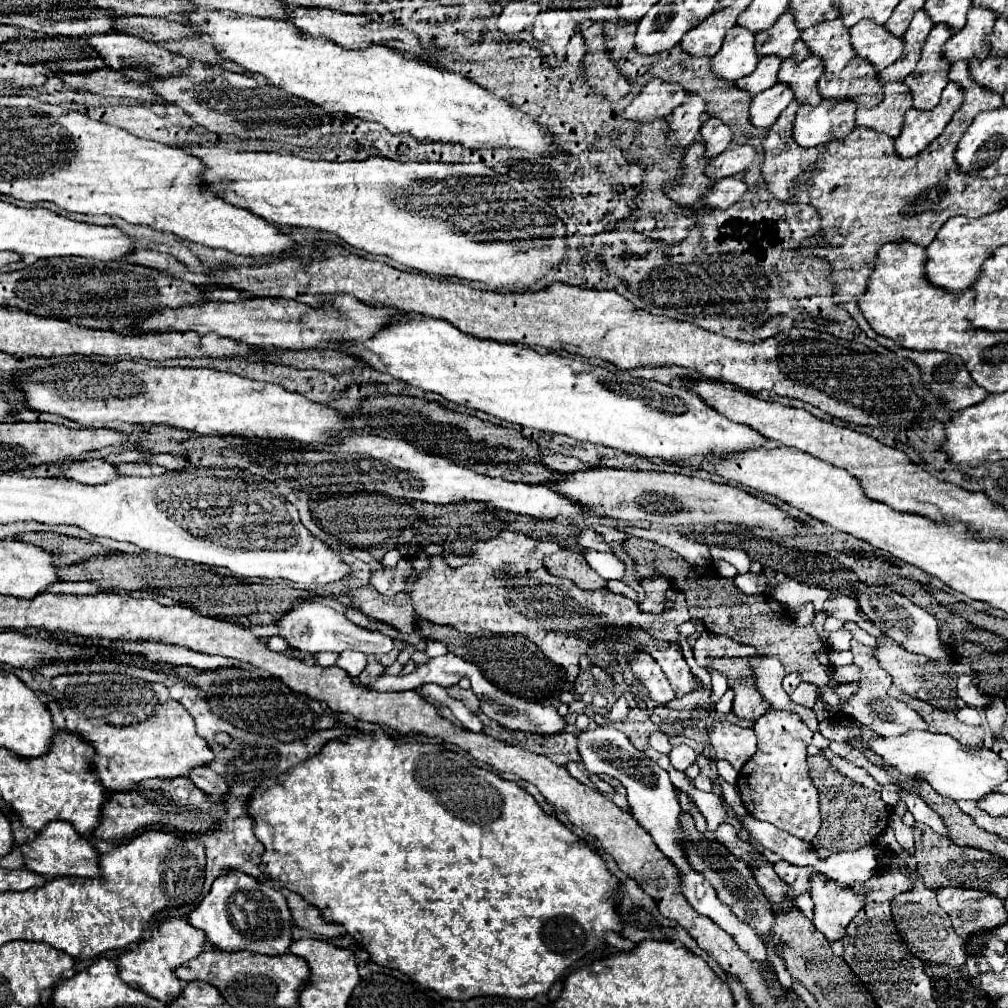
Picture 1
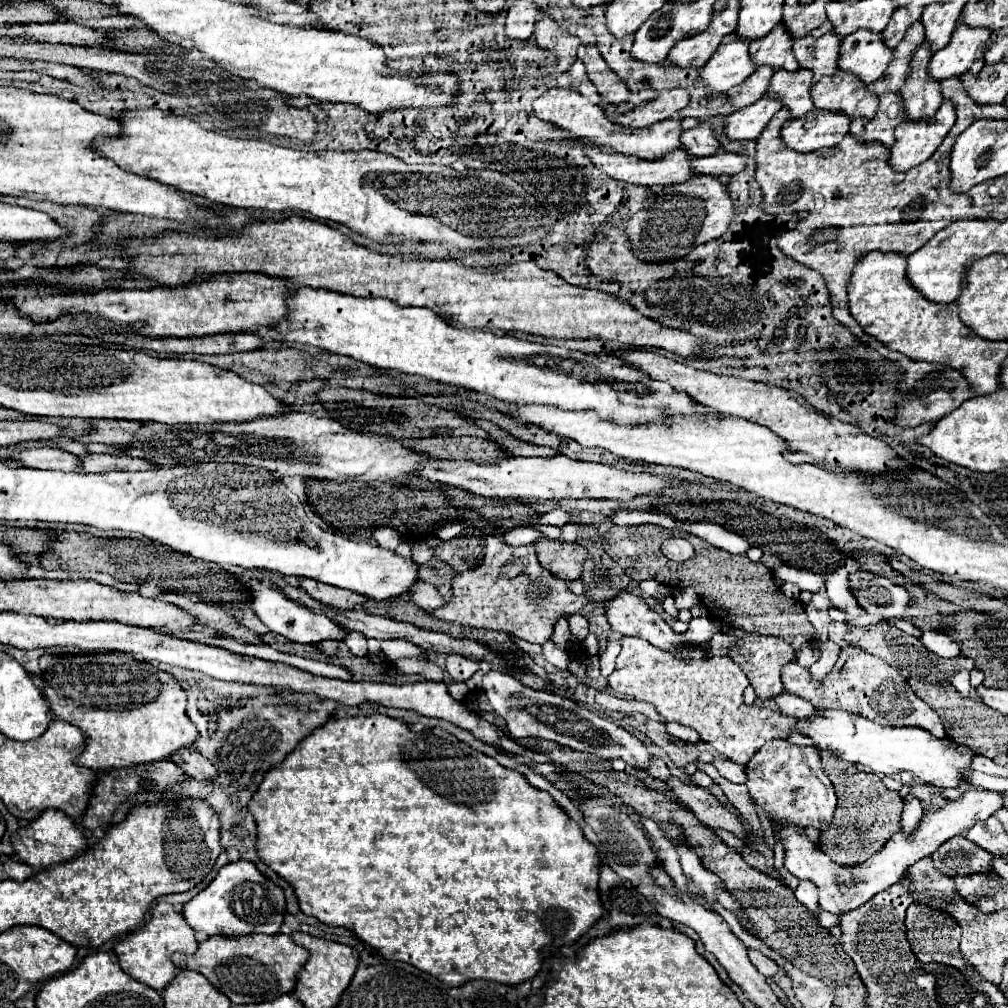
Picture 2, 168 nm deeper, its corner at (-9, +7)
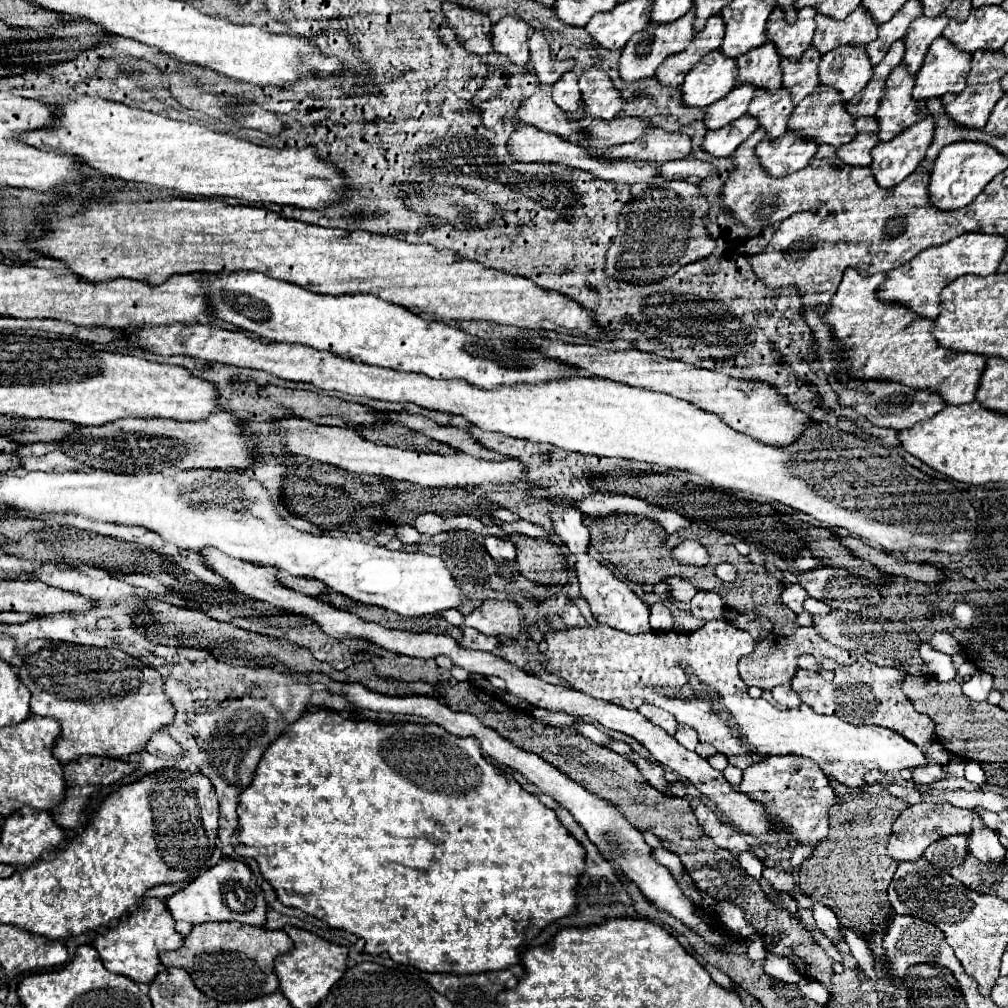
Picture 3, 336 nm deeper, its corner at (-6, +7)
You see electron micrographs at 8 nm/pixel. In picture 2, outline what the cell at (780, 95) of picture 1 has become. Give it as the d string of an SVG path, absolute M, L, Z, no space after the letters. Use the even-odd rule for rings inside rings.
M768 94L760 98L756 104L750 104L748 108L742 108L738 112L732 112L726 120L724 134L730 140L752 140L758 138L760 132L768 126L772 116L782 108L780 98L770 98Z

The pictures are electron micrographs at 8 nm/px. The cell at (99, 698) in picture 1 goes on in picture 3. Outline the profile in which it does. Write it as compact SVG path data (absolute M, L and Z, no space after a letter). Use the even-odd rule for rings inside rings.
M31 640L27 642L25 650L27 652L17 674L19 680L31 692L31 712L39 716L57 718L61 724L61 736L55 740L51 748L53 756L59 762L69 762L85 754L127 758L143 750L145 740L173 720L173 706L161 692L161 674L121 650L81 646L55 640Z

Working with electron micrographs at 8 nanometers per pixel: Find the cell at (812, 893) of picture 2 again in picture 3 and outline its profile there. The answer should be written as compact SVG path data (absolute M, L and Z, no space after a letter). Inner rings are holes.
M815 902L813 906L813 918L817 928L831 940L831 944L841 952L841 954L849 954L849 946L845 944L845 936L841 934L841 924L837 920L837 916L833 914L831 908L821 906L819 902Z

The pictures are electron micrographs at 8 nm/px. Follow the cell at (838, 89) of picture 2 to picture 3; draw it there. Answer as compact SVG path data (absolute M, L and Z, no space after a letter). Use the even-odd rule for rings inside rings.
M819 84L809 96L805 96L805 100L801 100L801 104L795 106L795 110L789 116L787 130L795 132L805 140L813 140L817 144L831 144L833 148L839 148L855 138L857 130L853 122L855 118L849 116L849 112L845 112L845 104L841 104L841 96L837 96L837 90Z

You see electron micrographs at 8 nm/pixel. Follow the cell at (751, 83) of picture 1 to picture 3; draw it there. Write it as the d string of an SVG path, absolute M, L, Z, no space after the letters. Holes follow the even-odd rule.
M735 86L725 98L717 100L713 108L705 110L705 128L707 130L719 130L733 120L741 118L745 114L745 108L749 106L749 100L753 98L753 88L741 88Z

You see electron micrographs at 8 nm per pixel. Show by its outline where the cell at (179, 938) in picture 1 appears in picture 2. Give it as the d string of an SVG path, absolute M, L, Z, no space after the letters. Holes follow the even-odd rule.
M158 902L154 906L152 918L146 926L142 926L140 930L136 930L134 934L130 934L128 938L120 940L114 946L114 952L118 952L122 970L126 974L130 974L132 978L136 978L138 982L144 982L158 992L164 990L176 976L176 966L172 962L172 954L176 954L176 952L194 954L196 950L198 950L198 940L196 940L194 928L188 926L184 916L180 912L176 912L172 908L172 904L166 904L166 902Z

